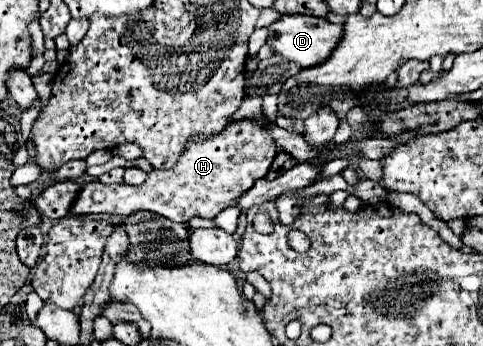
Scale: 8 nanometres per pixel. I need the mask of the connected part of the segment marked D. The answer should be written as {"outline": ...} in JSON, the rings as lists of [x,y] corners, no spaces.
{"outline":[[[283,16],[279,22],[269,26],[269,32],[271,36],[267,38],[267,44],[273,46],[275,54],[289,58],[303,68],[313,68],[325,62],[331,56],[333,48],[339,44],[343,36],[343,18],[339,22],[331,22],[327,18],[315,16]]]}

